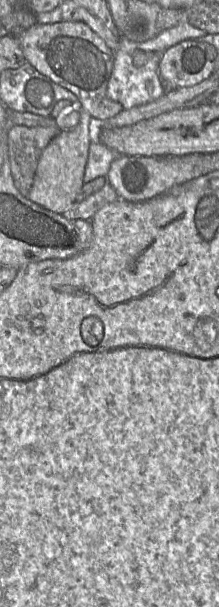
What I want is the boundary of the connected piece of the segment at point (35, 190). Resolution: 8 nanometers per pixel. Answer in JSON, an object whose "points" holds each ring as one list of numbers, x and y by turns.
{"points":[[74,109,79,113,79,123,72,130,60,131,45,147,40,157,34,182,27,198,34,203,59,214,64,213,76,202,76,195,84,184,83,177,87,163,89,145,94,139,98,123,87,111]]}

